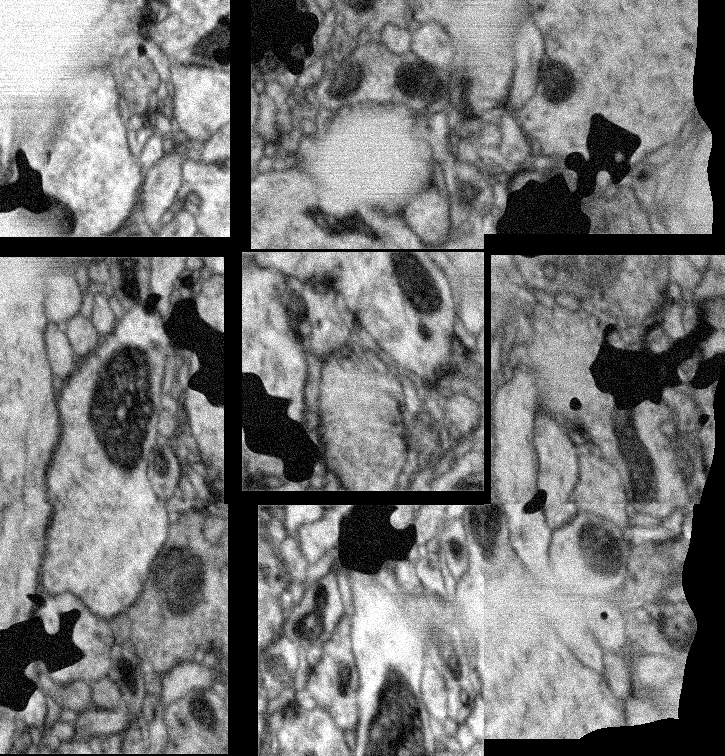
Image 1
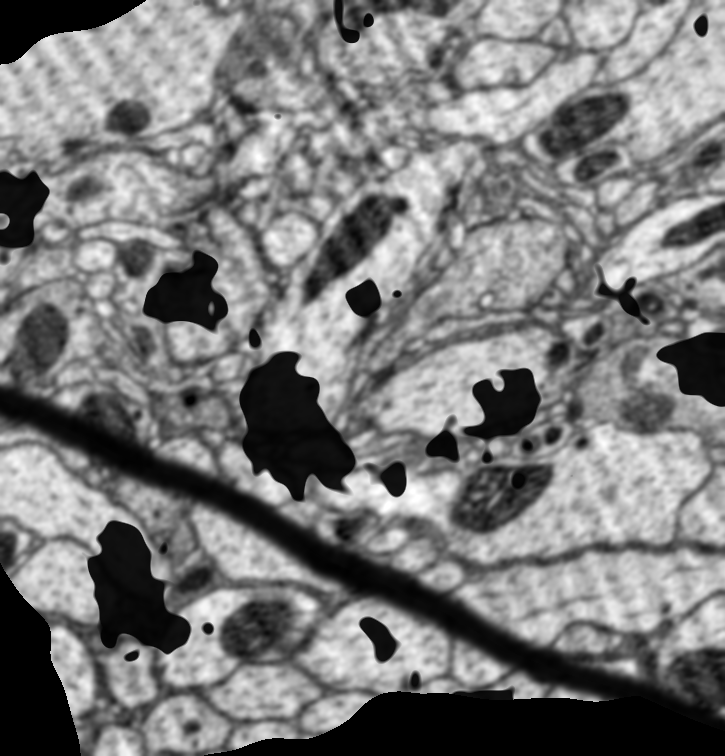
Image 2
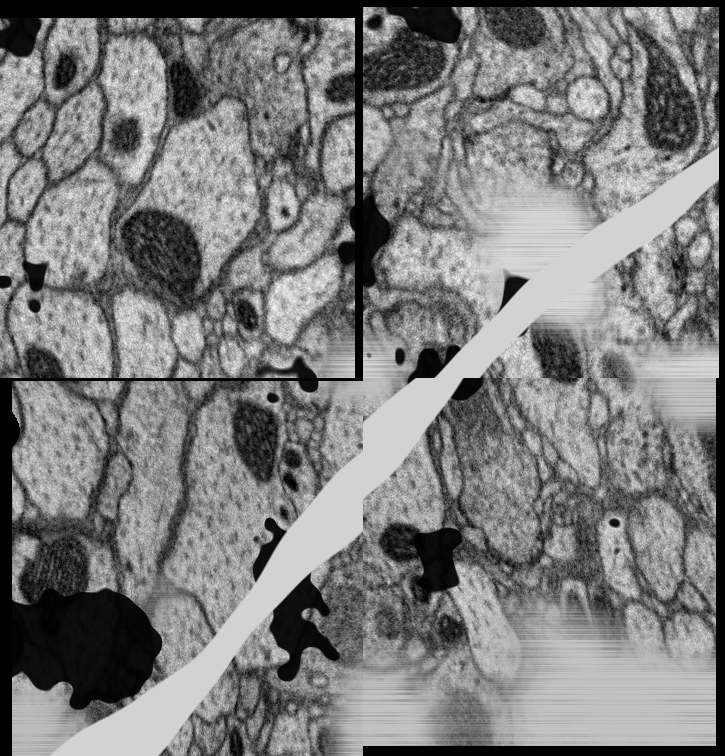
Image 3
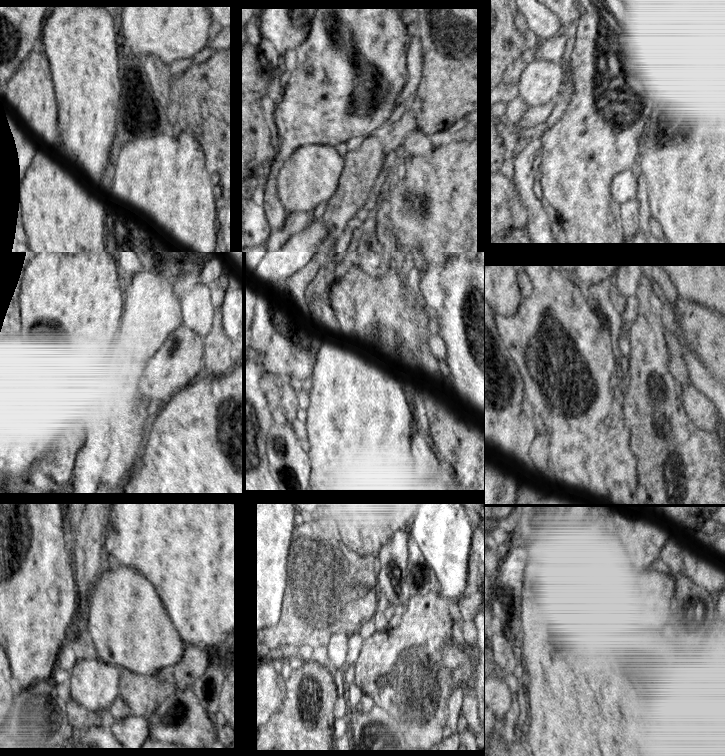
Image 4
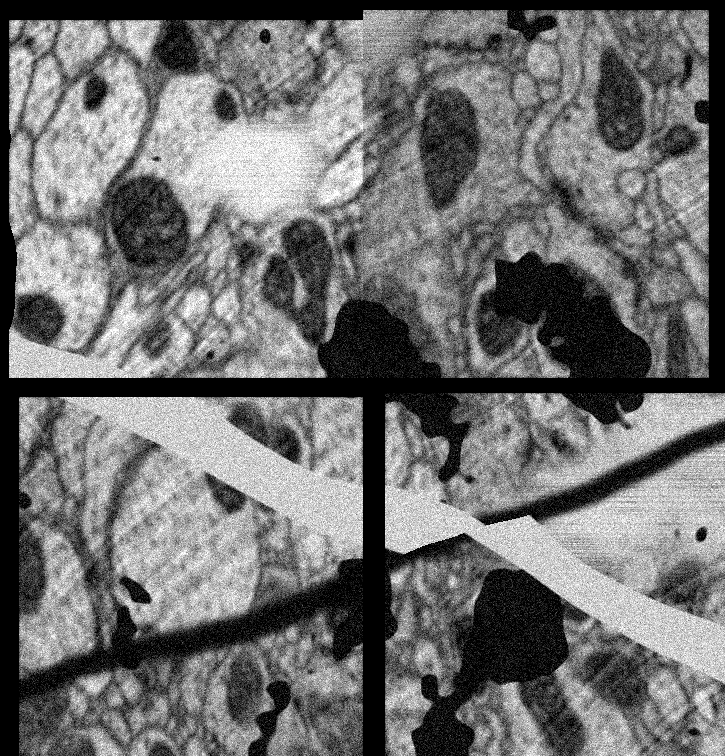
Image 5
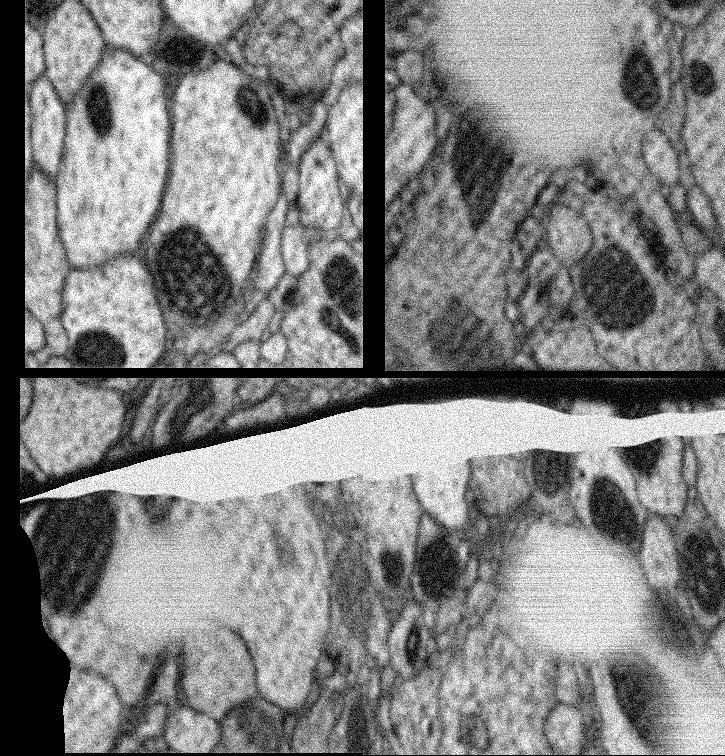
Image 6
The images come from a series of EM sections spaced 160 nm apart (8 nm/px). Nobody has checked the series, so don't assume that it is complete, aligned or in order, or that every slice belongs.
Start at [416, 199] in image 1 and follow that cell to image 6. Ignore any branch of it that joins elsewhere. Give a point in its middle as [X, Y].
[571, 239]

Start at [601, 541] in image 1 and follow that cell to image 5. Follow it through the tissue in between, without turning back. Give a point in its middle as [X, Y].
[641, 577]

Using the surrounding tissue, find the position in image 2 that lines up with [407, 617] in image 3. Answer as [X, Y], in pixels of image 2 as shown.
[637, 339]

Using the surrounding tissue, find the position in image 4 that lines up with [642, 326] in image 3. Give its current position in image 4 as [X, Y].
[583, 311]

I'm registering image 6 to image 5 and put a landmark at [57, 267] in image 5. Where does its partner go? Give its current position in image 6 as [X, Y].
[111, 322]

